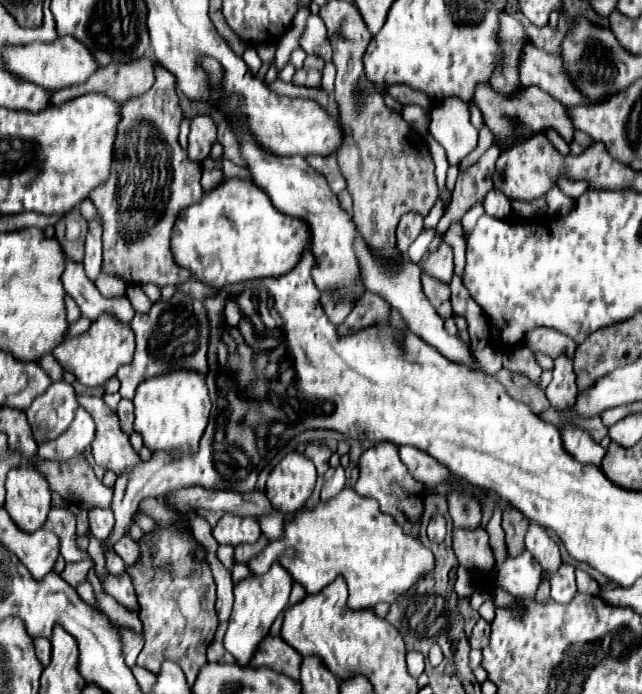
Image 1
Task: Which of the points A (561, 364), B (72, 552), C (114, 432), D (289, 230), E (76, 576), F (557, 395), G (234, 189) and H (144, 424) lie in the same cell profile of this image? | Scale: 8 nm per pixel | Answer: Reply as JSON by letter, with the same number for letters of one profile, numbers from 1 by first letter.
{"A":1,"B":2,"C":3,"D":4,"E":5,"F":1,"G":4,"H":6}

